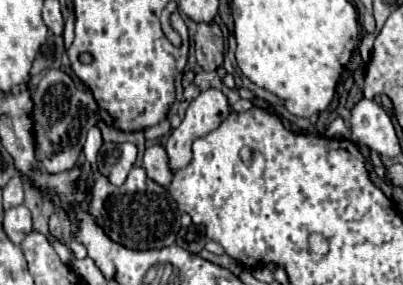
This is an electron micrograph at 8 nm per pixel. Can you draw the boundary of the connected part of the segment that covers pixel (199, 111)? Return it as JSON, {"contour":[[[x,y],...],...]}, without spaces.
{"contour":[[[204,90],[186,110],[182,124],[172,130],[166,142],[168,166],[172,172],[186,168],[192,160],[192,142],[208,132],[216,130],[230,116],[230,106],[226,96],[220,90]]]}

